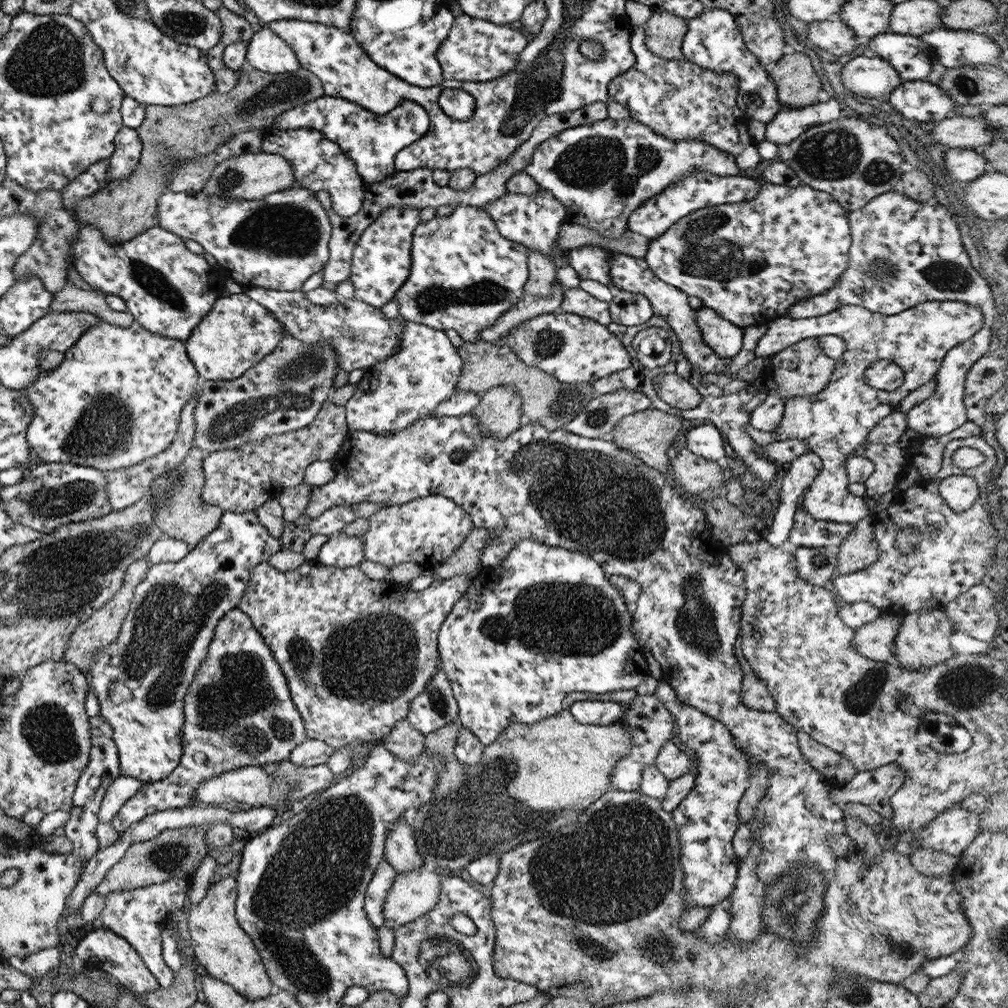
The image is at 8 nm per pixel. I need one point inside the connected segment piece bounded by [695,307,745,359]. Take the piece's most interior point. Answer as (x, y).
(725, 339)

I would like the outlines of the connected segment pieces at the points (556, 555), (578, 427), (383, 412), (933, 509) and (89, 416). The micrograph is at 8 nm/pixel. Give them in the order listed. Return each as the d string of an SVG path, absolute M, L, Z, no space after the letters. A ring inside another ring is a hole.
M524 539L510 550L506 558L499 566L485 568L482 566L474 577L468 590L462 598L456 602L441 624L438 634L438 652L444 674L448 676L448 682L452 684L452 694L459 708L458 723L460 726L470 729L482 744L486 746L496 740L496 736L506 730L512 722L520 724L534 724L542 718L556 716L563 710L561 701L569 692L592 692L592 694L606 694L606 692L618 692L621 690L635 689L649 675L649 666L644 655L644 647L636 640L630 626L633 624L633 615L628 605L624 602L624 595L610 584L608 575L602 571L602 567L593 558L578 551L561 549L536 542L532 539Z
M620 389L596 394L582 412L566 424L568 432L584 438L605 438L616 421L632 413L652 408L650 398L640 390Z
M403 322L401 343L393 356L388 356L375 366L365 370L364 376L355 385L352 398L345 404L347 428L349 431L374 432L389 436L400 430L406 430L414 421L430 416L438 404L457 392L456 385L463 368L458 348L452 345L442 330L435 330L416 322Z
M981 435L958 439L951 441L943 452L942 466L934 476L930 479L922 478L918 484L905 491L897 493L890 506L875 514L873 520L874 534L878 544L878 560L860 570L857 574L838 575L833 578L834 594L842 603L863 602L870 603L885 613L895 615L896 617L905 617L912 612L918 612L924 609L941 609L958 595L967 592L973 586L982 582L983 576L989 572L988 561L992 562L992 550L996 540L994 536L994 526L992 526L992 518L989 513L990 506L988 504L988 493L986 485L992 482L994 476L992 469L996 466L996 454L994 448L985 442ZM963 447L971 447L977 449L985 455L984 462L976 466L976 468L965 469L954 466L952 457L954 451ZM966 475L971 476L978 484L979 495L976 502L964 512L956 512L952 510L944 499L941 498L938 485L942 479L949 476ZM914 527L922 533L922 540L918 542L918 546L914 548L914 552L910 555L904 555L900 552L898 544L896 544L896 535L898 530Z
M135 321L127 328L102 322L85 330L80 340L64 353L59 366L51 372L41 371L30 387L16 391L24 394L34 408L26 441L42 460L112 471L164 451L176 437L182 407L192 395L200 396L202 381L187 356L184 342L153 334Z

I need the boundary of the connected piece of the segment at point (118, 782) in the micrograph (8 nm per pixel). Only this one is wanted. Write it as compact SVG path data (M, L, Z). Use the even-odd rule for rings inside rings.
M120 775L111 780L109 788L103 795L102 805L98 814L99 823L111 823L120 808L129 801L144 784L132 776Z

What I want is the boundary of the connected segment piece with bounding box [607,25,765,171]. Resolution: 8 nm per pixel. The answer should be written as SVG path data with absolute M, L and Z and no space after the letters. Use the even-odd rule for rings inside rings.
M634 25L630 36L631 51L635 62L624 72L613 78L608 86L608 98L622 104L630 114L631 119L652 128L656 134L668 140L698 140L706 142L709 146L720 148L734 156L738 168L741 170L760 169L765 163L758 155L757 142L748 131L750 118L737 106L736 93L738 93L738 80L734 74L716 74L706 70L694 62L681 60L668 60L652 54L645 44L645 28Z

